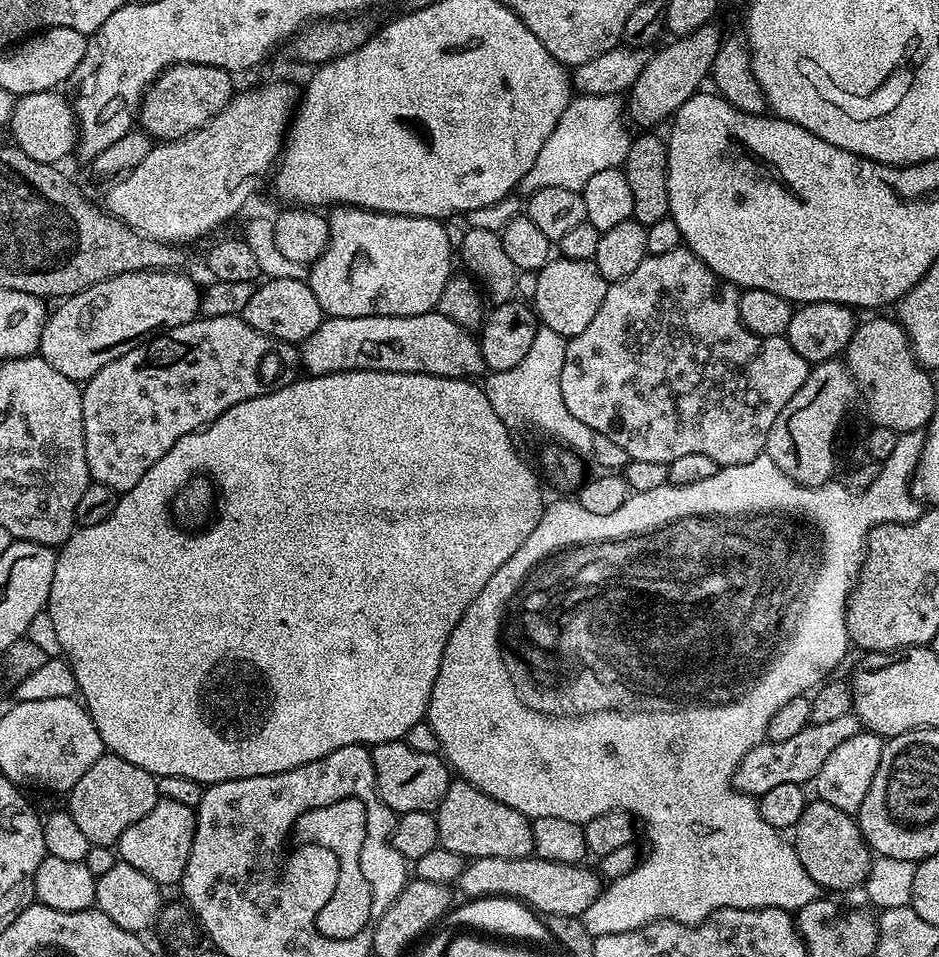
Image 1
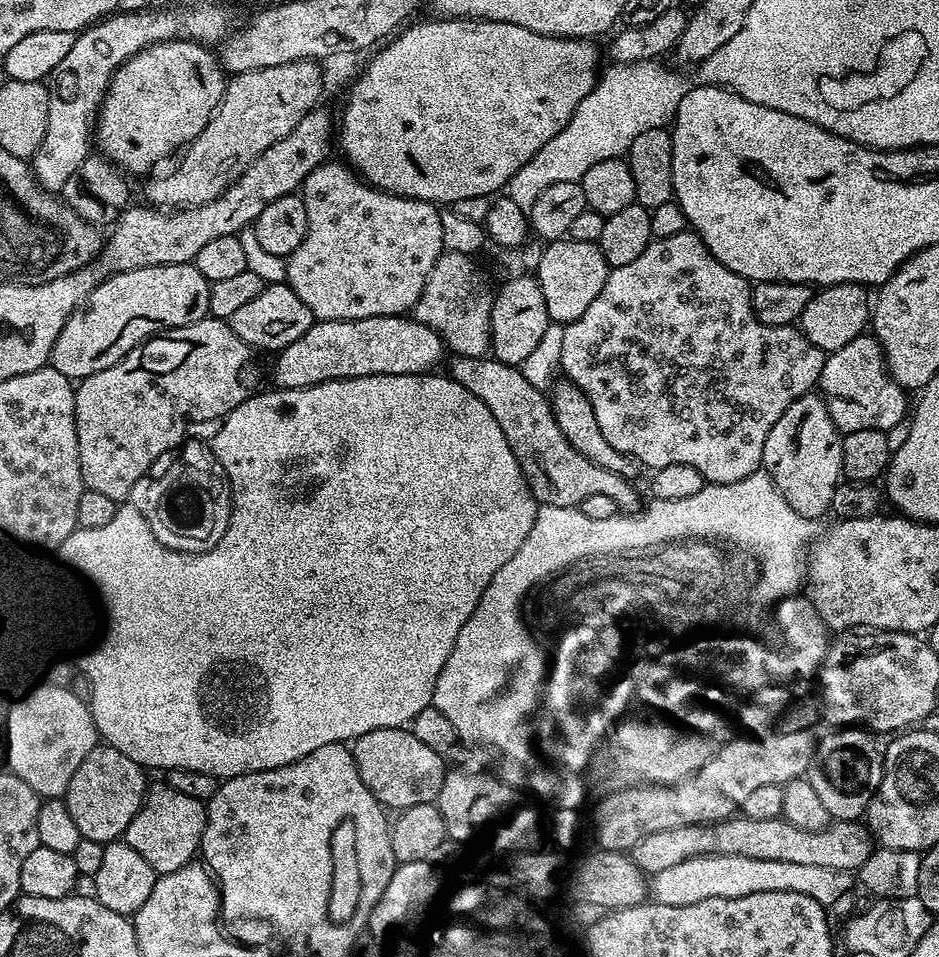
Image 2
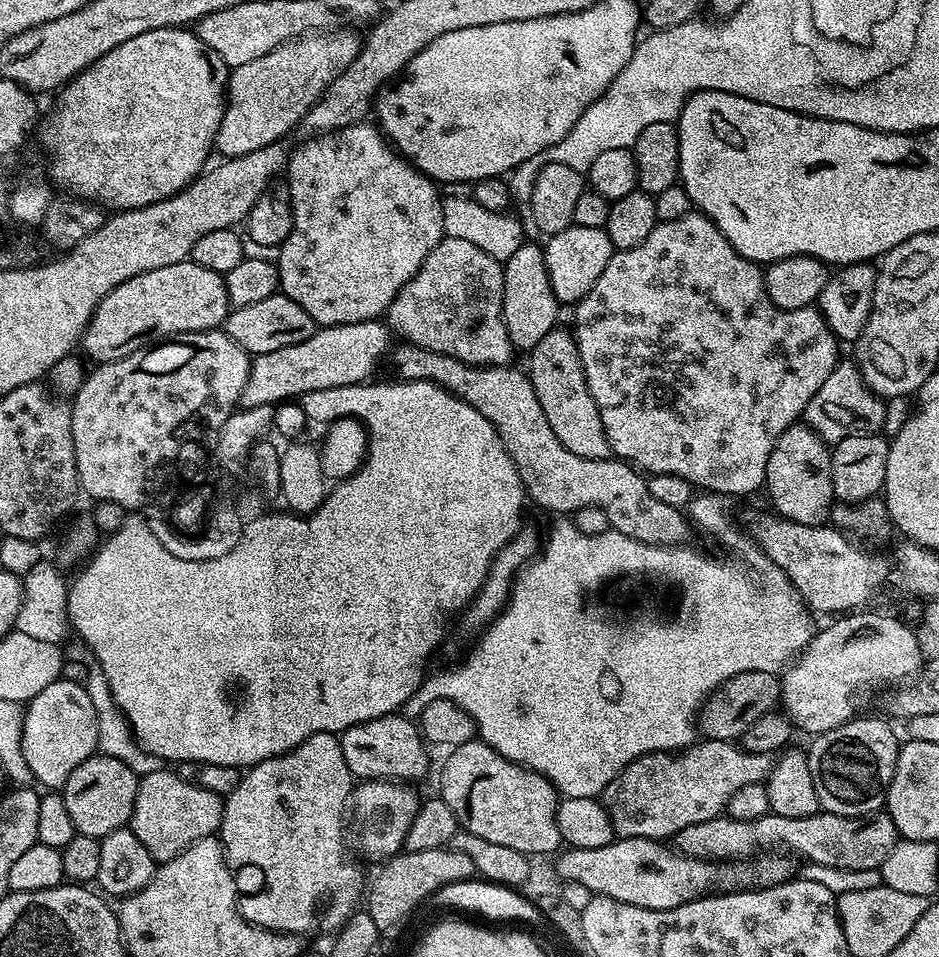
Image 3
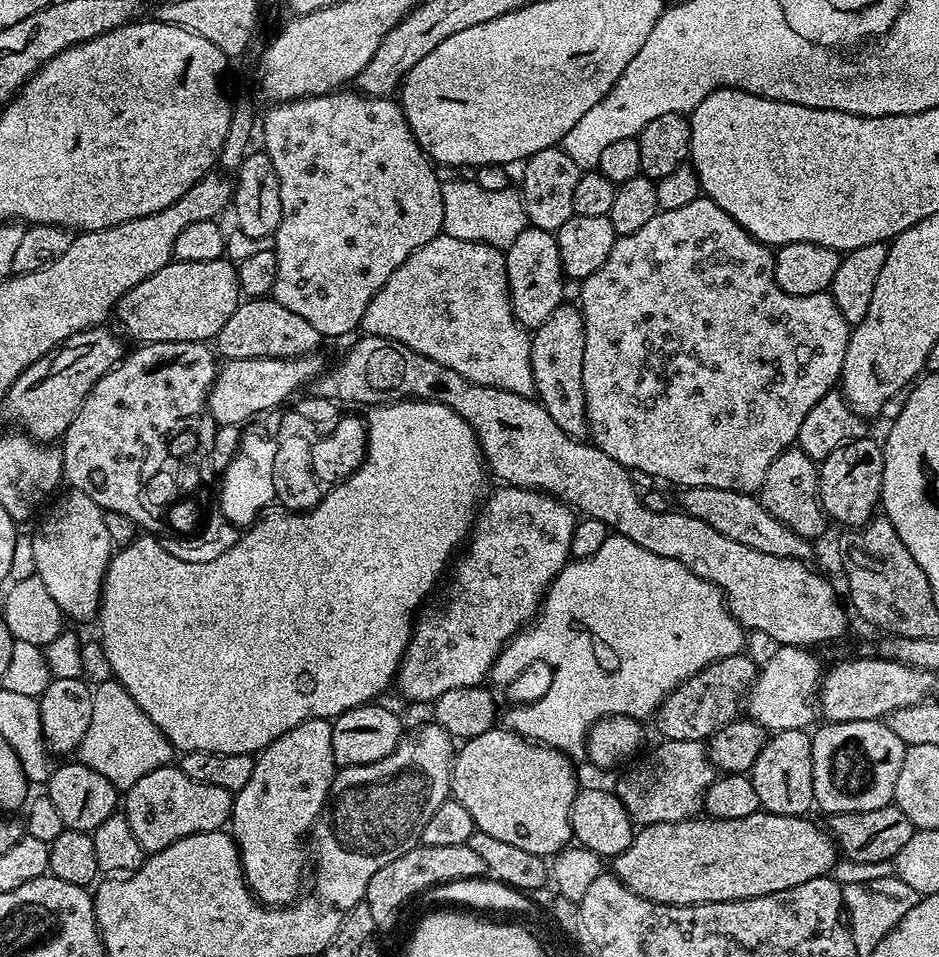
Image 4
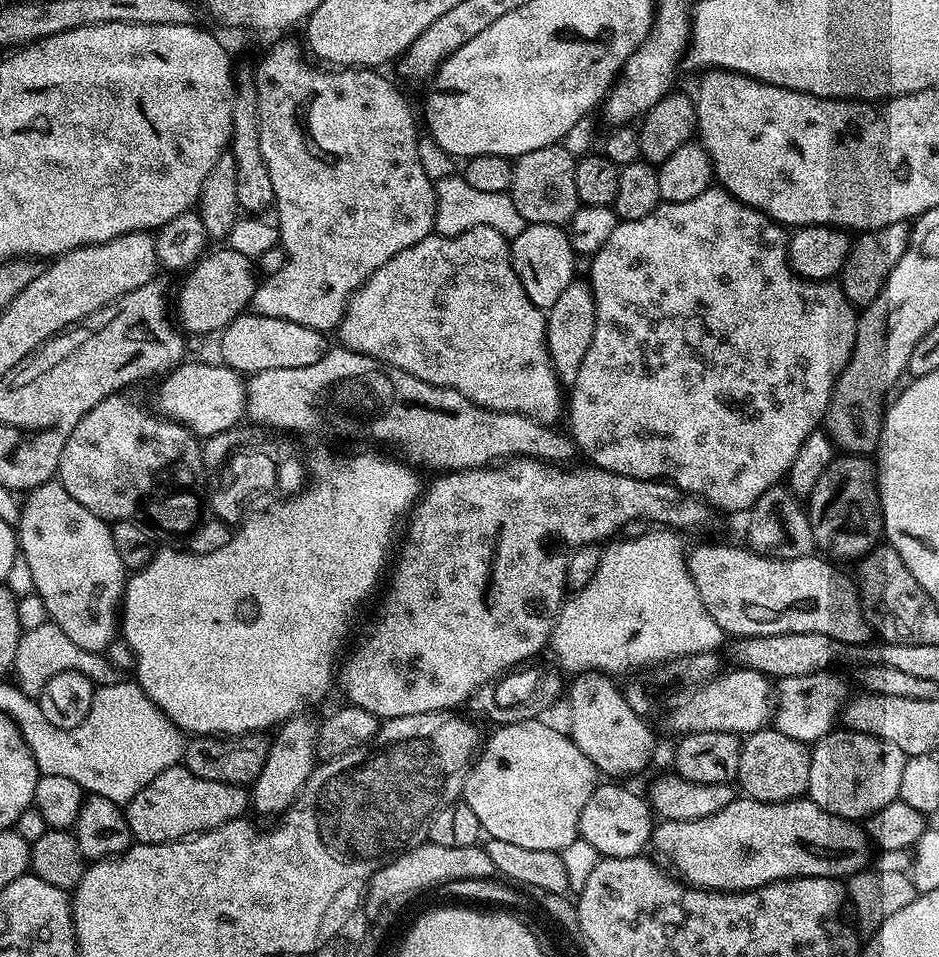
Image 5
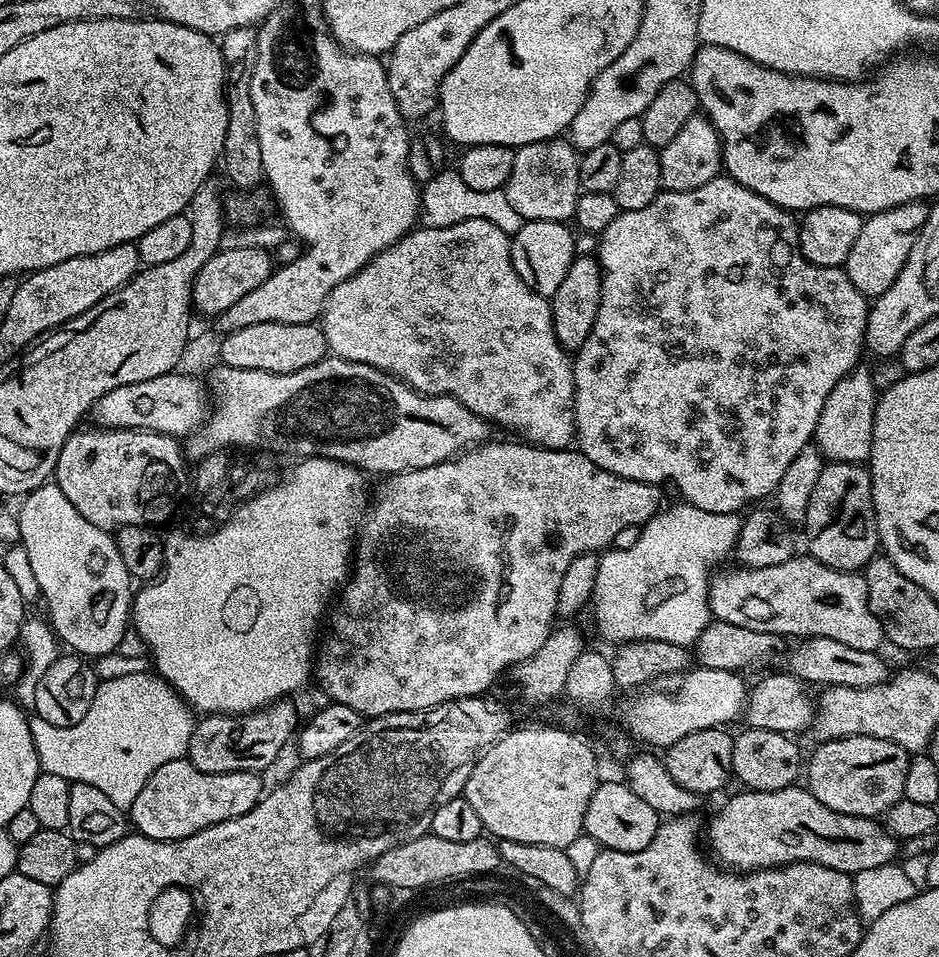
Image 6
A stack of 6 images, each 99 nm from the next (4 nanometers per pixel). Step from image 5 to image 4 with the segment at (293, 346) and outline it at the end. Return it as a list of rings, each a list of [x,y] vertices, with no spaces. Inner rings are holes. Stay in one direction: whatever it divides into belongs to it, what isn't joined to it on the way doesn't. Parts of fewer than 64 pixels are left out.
[[[265,298],[263,300],[245,299],[230,314],[226,326],[218,330],[214,341],[214,348],[225,361],[245,360],[246,358],[294,358],[305,356],[319,349],[322,337],[306,318],[294,314],[294,310],[286,310],[276,300]]]

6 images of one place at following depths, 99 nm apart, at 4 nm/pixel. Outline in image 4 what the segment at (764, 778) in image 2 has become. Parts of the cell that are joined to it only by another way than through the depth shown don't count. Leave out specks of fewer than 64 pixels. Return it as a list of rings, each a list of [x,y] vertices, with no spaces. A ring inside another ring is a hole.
[[[664,740],[645,760],[639,760],[614,785],[616,797],[626,806],[633,825],[678,822],[701,815],[706,790],[718,779],[717,769],[709,762],[707,747],[701,741]]]

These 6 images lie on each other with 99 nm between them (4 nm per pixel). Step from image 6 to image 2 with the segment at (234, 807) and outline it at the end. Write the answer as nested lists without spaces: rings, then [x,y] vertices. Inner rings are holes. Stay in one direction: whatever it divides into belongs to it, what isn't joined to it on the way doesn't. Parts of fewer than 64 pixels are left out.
[[[167,782],[153,783],[138,814],[134,814],[130,826],[126,826],[122,840],[142,854],[157,876],[165,876],[174,870],[182,870],[182,866],[197,859],[207,817],[205,801],[190,798],[190,794],[174,790]]]

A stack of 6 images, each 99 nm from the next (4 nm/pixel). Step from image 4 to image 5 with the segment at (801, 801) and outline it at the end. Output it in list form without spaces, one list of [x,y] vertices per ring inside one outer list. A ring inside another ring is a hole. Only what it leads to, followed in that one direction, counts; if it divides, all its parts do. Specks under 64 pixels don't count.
[[[766,726],[749,733],[743,739],[739,754],[739,774],[736,780],[744,790],[743,795],[751,800],[770,804],[778,804],[786,800],[795,801],[807,793],[810,758],[811,749],[807,745],[798,739],[790,738],[788,734],[782,734],[775,727]],[[780,740],[784,740],[784,748],[780,748],[780,752],[772,752],[772,744],[780,744]],[[760,748],[764,748],[764,752],[760,752]],[[756,756],[764,756],[764,760],[756,760]],[[768,756],[776,756],[776,760],[768,760]],[[772,764],[776,764],[776,768],[772,768]],[[772,772],[776,772],[776,784],[784,784],[784,780],[788,780],[788,788],[792,788],[792,784],[796,784],[796,788],[792,788],[792,792],[784,792],[784,796],[772,796],[772,792],[768,792],[768,788],[772,788]]]

